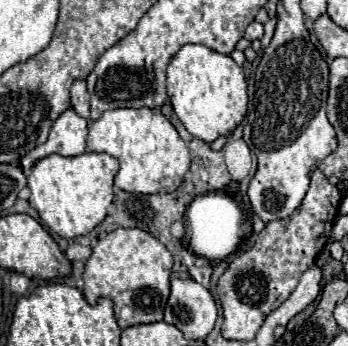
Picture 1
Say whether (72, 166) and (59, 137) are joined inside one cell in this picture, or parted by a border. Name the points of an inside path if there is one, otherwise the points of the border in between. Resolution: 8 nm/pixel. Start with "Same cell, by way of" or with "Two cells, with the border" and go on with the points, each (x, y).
Two cells, with the border (27, 176), (31, 173), (34, 165), (40, 159), (48, 157), (48, 155), (56, 154), (63, 155), (64, 157), (77, 157), (87, 150)

